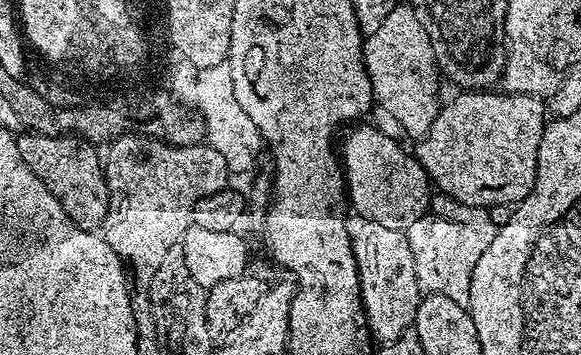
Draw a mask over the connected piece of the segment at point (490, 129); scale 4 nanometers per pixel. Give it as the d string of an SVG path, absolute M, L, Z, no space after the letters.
M460 91L452 102L441 104L434 123L423 137L415 142L414 156L426 172L429 182L448 197L453 197L460 205L512 205L534 187L538 143L546 124L546 105L539 97L525 93L505 93L503 91Z

